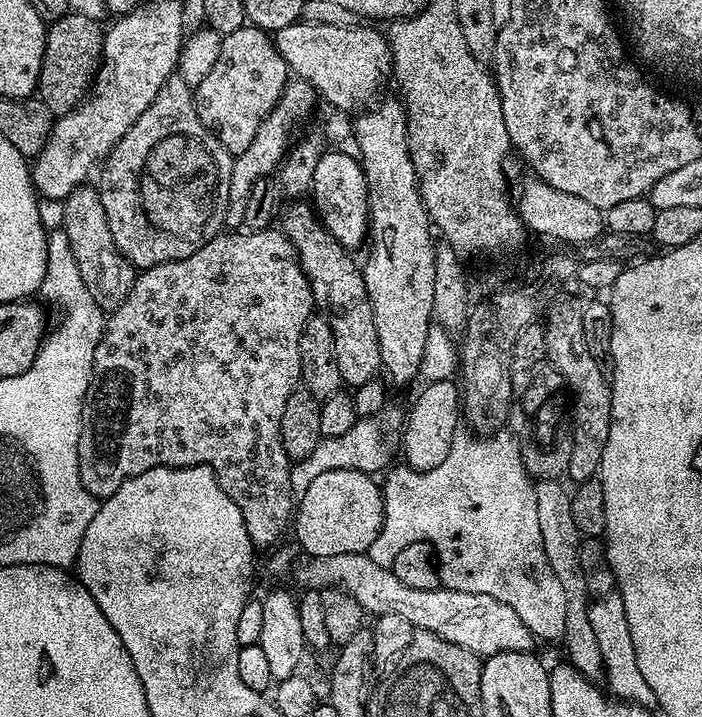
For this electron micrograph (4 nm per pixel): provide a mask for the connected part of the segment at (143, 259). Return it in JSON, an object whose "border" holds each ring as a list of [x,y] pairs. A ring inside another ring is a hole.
{"border":[[[173,74],[164,83],[162,90],[158,90],[154,102],[144,113],[143,120],[134,122],[134,126],[130,126],[130,130],[126,130],[124,137],[112,147],[111,152],[108,153],[99,169],[99,172],[101,172],[98,191],[102,198],[102,206],[106,210],[106,222],[110,222],[110,234],[114,238],[120,253],[132,263],[133,268],[143,270],[166,262],[181,260],[190,254],[194,254],[194,250],[198,250],[207,240],[212,240],[215,236],[221,235],[224,207],[230,194],[230,170],[232,169],[233,159],[232,153],[226,150],[226,146],[222,146],[222,142],[218,142],[218,138],[214,138],[214,134],[204,125],[202,118],[198,118],[193,85],[187,84],[179,74]]]}

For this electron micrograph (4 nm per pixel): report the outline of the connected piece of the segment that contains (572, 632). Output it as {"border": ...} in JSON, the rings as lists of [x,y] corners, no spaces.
{"border":[[[560,480],[535,481],[534,498],[538,498],[538,530],[542,530],[542,550],[546,550],[546,562],[550,562],[550,570],[554,570],[554,578],[558,578],[558,583],[566,590],[566,626],[564,627],[562,645],[564,644],[564,652],[568,655],[565,656],[567,663],[579,670],[587,680],[596,682],[604,676],[602,650],[598,650],[598,638],[594,635],[594,628],[590,626],[590,618],[588,617],[590,597],[586,578],[582,575],[582,562],[580,561],[582,535],[574,524],[571,509],[572,492],[569,489],[564,489],[562,485]]]}

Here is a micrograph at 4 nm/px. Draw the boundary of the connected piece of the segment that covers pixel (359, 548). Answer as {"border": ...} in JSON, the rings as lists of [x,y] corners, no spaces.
{"border":[[[326,470],[326,474],[318,474],[318,478],[314,478],[314,482],[310,482],[310,486],[306,486],[304,492],[299,493],[298,503],[294,508],[294,532],[296,528],[296,540],[300,543],[300,548],[304,554],[308,556],[334,556],[336,554],[354,554],[355,552],[367,553],[370,542],[374,542],[374,538],[378,538],[378,530],[382,530],[382,522],[384,521],[384,494],[379,483],[376,484],[371,475],[358,470]]]}

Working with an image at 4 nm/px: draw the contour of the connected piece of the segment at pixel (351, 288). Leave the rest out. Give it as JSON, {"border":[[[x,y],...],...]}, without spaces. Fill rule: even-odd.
{"border":[[[292,202],[288,209],[285,212],[282,212],[282,220],[284,216],[284,225],[282,225],[282,231],[285,236],[288,237],[288,241],[294,246],[296,251],[296,256],[300,260],[300,268],[306,274],[306,278],[310,282],[312,287],[312,298],[315,304],[315,307],[319,309],[323,315],[328,317],[330,322],[330,330],[334,334],[334,358],[338,362],[338,374],[340,375],[341,381],[349,389],[355,390],[360,388],[366,382],[377,379],[381,375],[382,369],[380,367],[380,351],[378,350],[378,330],[374,330],[374,310],[370,306],[370,294],[366,294],[366,282],[364,281],[364,273],[362,271],[361,265],[356,264],[352,261],[353,253],[347,248],[343,248],[342,245],[338,242],[338,238],[334,238],[334,234],[330,234],[330,230],[324,228],[323,222],[320,221],[320,217],[317,216],[315,207],[311,203],[305,202],[305,204],[300,204],[304,202]]]}

